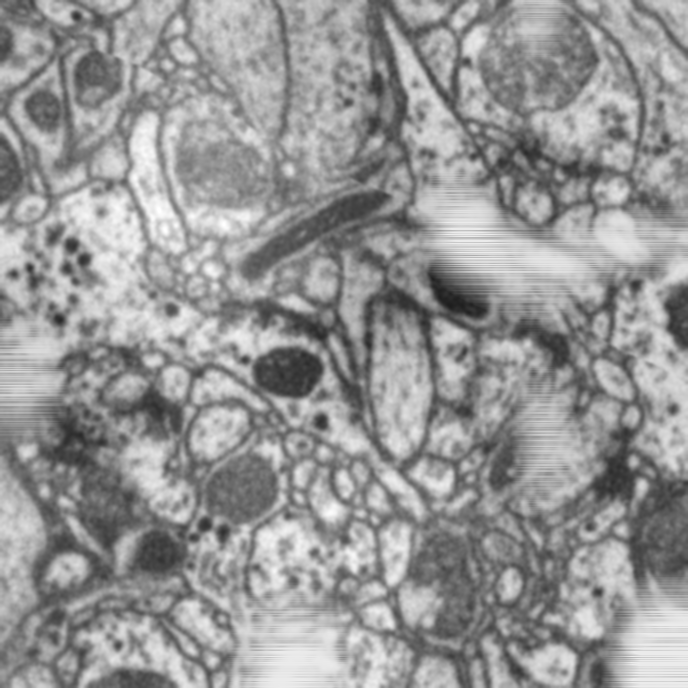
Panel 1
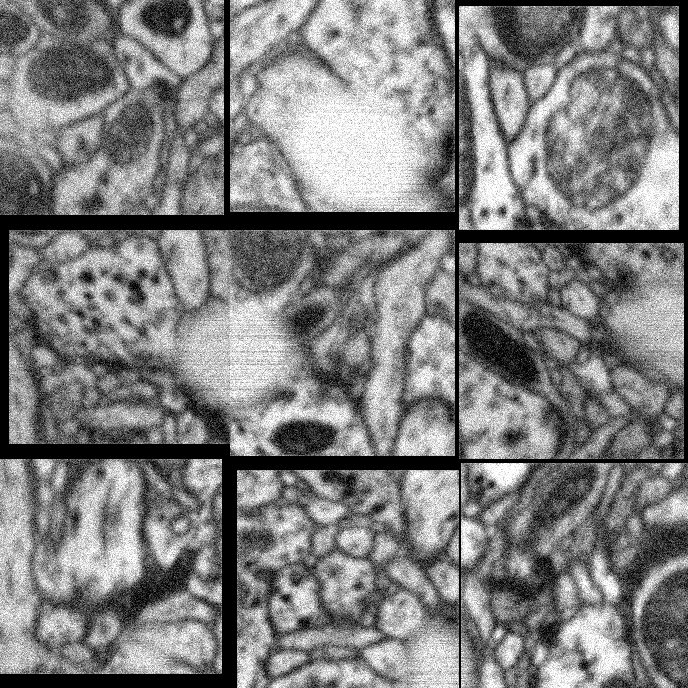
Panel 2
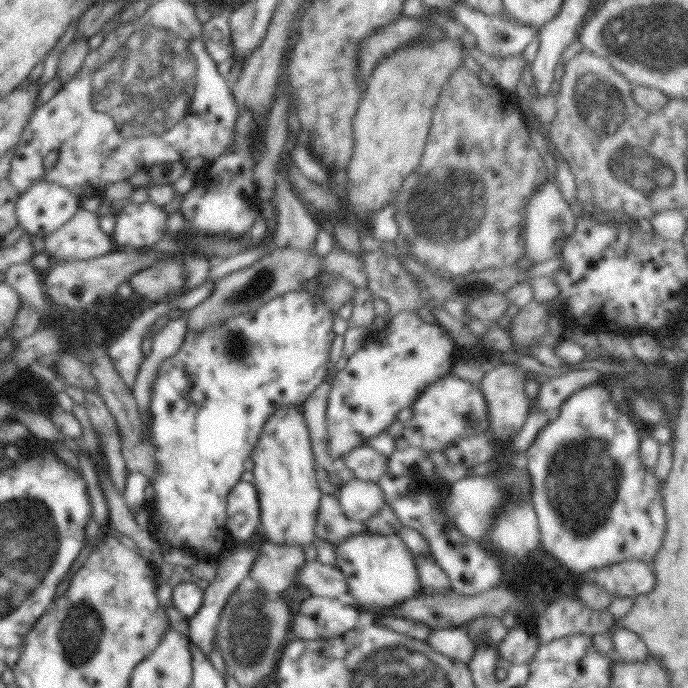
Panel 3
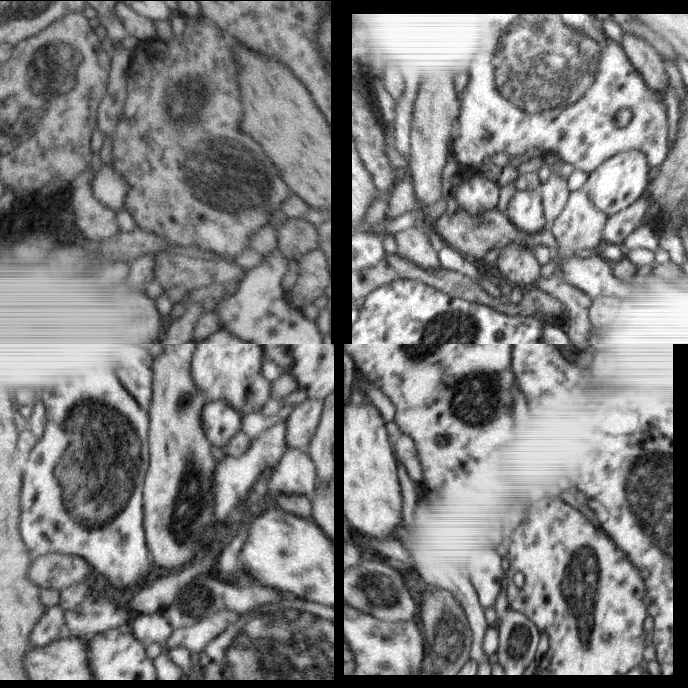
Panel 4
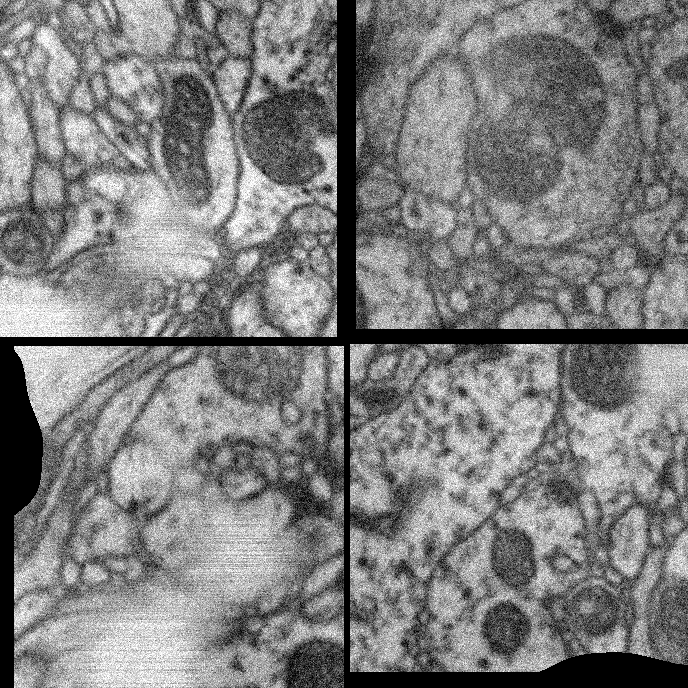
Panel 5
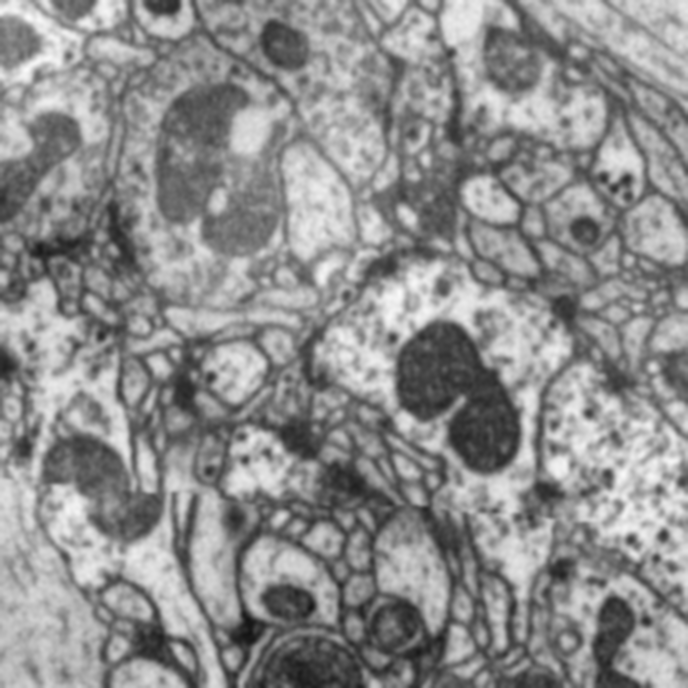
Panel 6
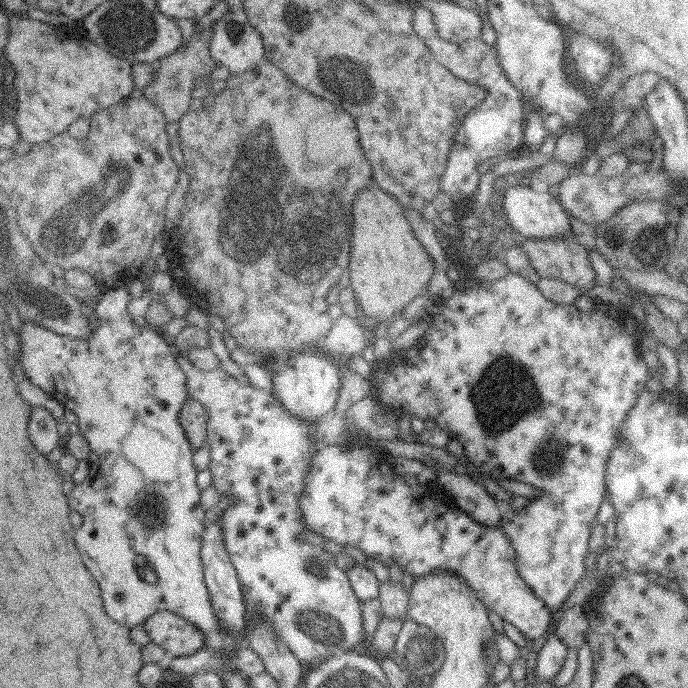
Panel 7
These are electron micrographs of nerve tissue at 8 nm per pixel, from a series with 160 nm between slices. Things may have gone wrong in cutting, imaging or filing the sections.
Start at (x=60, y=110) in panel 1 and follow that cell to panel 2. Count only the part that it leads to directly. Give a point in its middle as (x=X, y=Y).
(x=78, y=143)

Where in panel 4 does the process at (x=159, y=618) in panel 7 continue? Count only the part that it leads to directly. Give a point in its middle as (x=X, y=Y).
(x=56, y=571)

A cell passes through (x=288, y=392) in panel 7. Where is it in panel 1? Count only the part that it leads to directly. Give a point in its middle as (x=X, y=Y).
(x=216, y=431)

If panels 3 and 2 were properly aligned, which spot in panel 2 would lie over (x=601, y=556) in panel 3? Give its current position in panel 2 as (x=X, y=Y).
(x=93, y=609)

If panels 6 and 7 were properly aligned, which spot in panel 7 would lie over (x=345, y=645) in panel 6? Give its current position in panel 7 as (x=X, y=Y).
(x=377, y=669)

